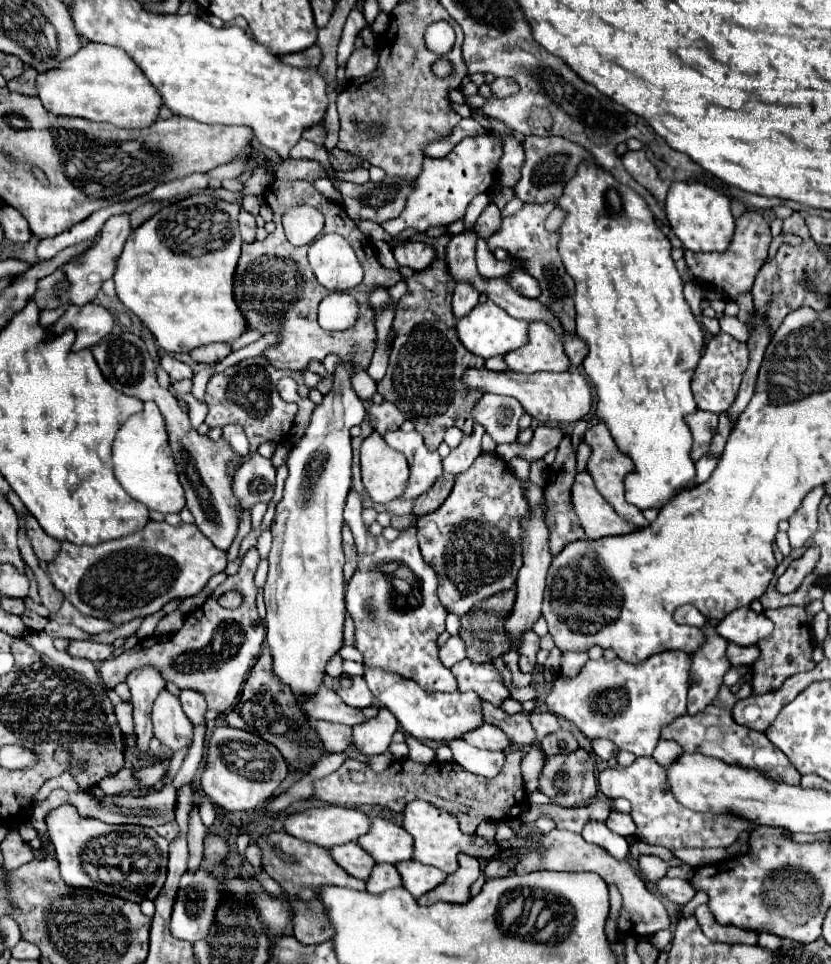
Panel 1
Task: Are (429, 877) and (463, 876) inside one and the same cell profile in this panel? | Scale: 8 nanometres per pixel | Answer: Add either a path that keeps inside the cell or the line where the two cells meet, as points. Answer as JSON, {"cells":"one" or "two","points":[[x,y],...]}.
{"cells":"two","points":[[417,899],[423,896],[423,894],[429,893],[441,882],[444,882],[448,875]]}

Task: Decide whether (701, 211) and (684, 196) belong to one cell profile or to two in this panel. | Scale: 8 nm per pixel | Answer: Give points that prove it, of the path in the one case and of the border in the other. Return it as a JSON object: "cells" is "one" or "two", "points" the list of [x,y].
{"cells":"one","points":[[693,203]]}

